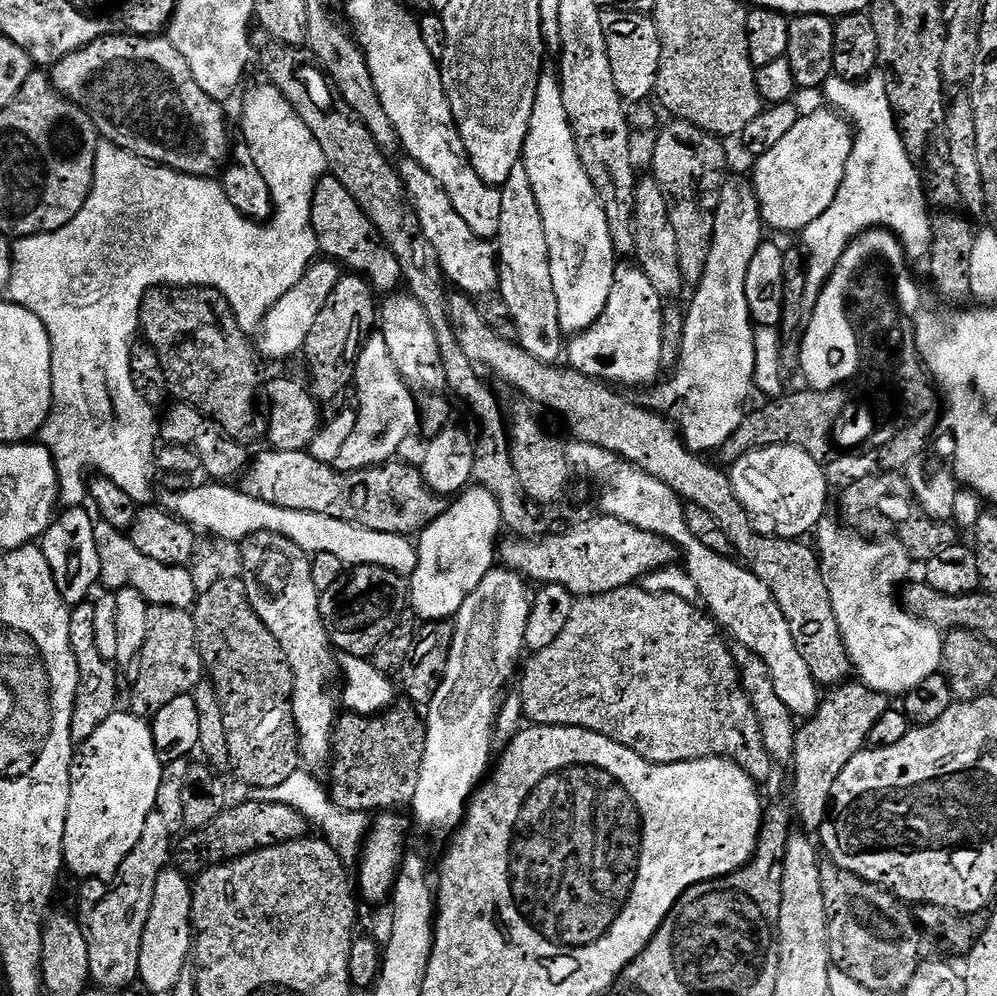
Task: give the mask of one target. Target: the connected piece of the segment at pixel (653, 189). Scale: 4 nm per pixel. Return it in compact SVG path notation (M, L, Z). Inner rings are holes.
M655 178L641 179L636 186L634 206L634 260L643 268L650 286L658 290L661 298L680 296L686 291L682 266L678 266L678 234L674 234L674 222L670 222L670 210L666 206L664 191Z

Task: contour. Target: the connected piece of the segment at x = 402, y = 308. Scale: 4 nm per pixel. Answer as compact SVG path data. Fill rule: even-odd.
M392 294L383 301L378 312L378 320L382 325L386 347L390 357L400 371L400 375L409 385L428 390L444 390L448 388L446 370L444 369L445 349L440 349L440 336L432 325L433 313L423 308L422 302L411 294ZM384 324L384 327L383 327ZM442 388L442 389L440 389Z

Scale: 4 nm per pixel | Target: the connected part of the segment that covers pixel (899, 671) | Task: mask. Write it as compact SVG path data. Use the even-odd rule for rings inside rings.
M836 518L821 520L814 529L815 536L814 548L820 558L820 572L824 575L826 590L834 606L834 618L838 618L838 630L844 639L848 657L852 660L855 675L860 675L857 677L875 692L885 693L892 698L914 690L918 682L926 682L926 678L937 675L944 663L944 636L941 629L912 615L902 607L897 597L896 600L892 597L896 592L896 584L903 585L909 579L908 571L914 567L914 561L902 541L895 538L865 538L849 530Z

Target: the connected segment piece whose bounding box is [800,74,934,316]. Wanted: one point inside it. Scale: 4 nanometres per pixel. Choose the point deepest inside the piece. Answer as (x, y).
(882, 188)

